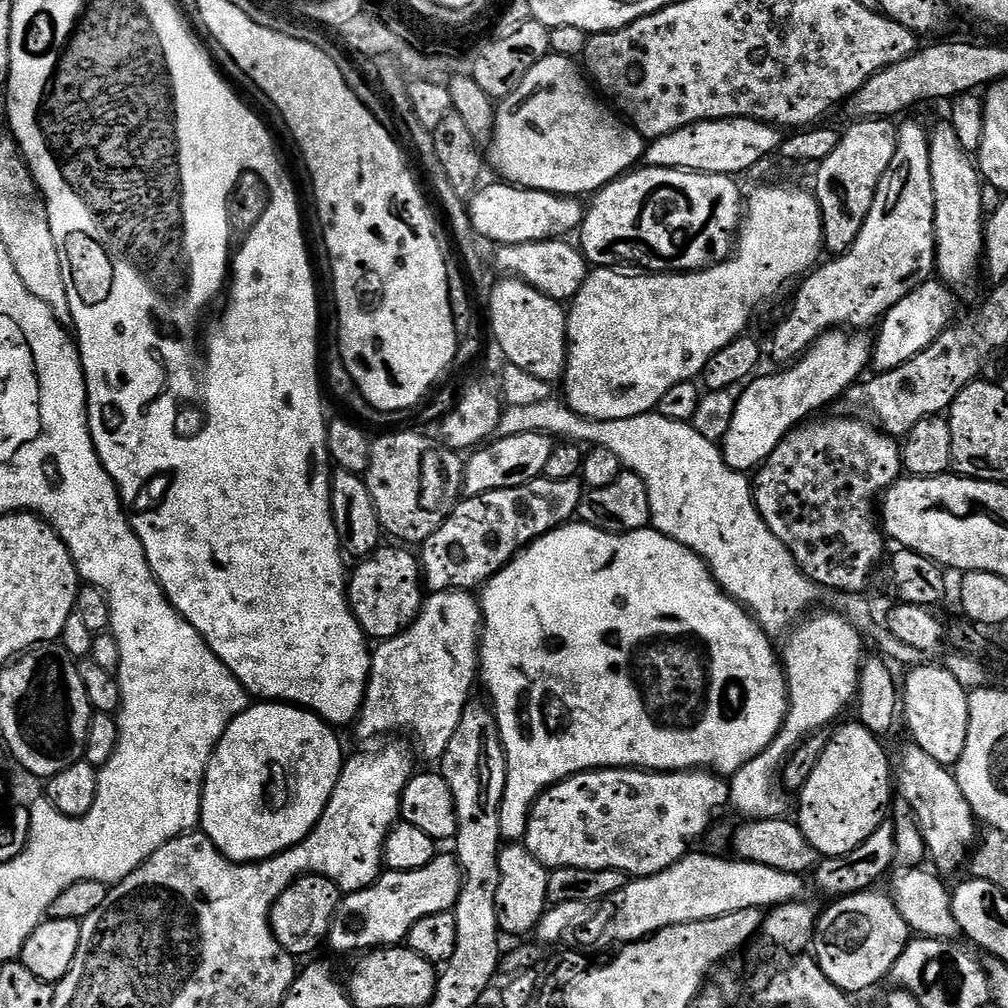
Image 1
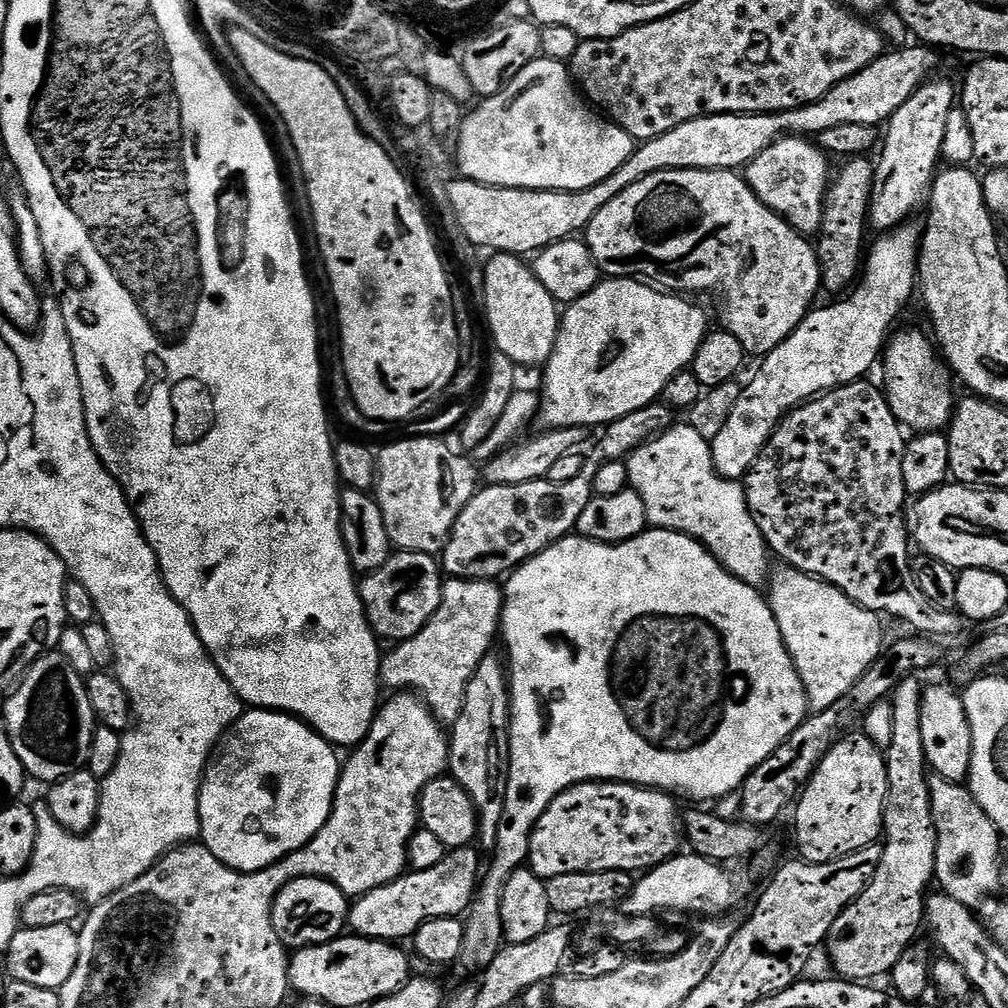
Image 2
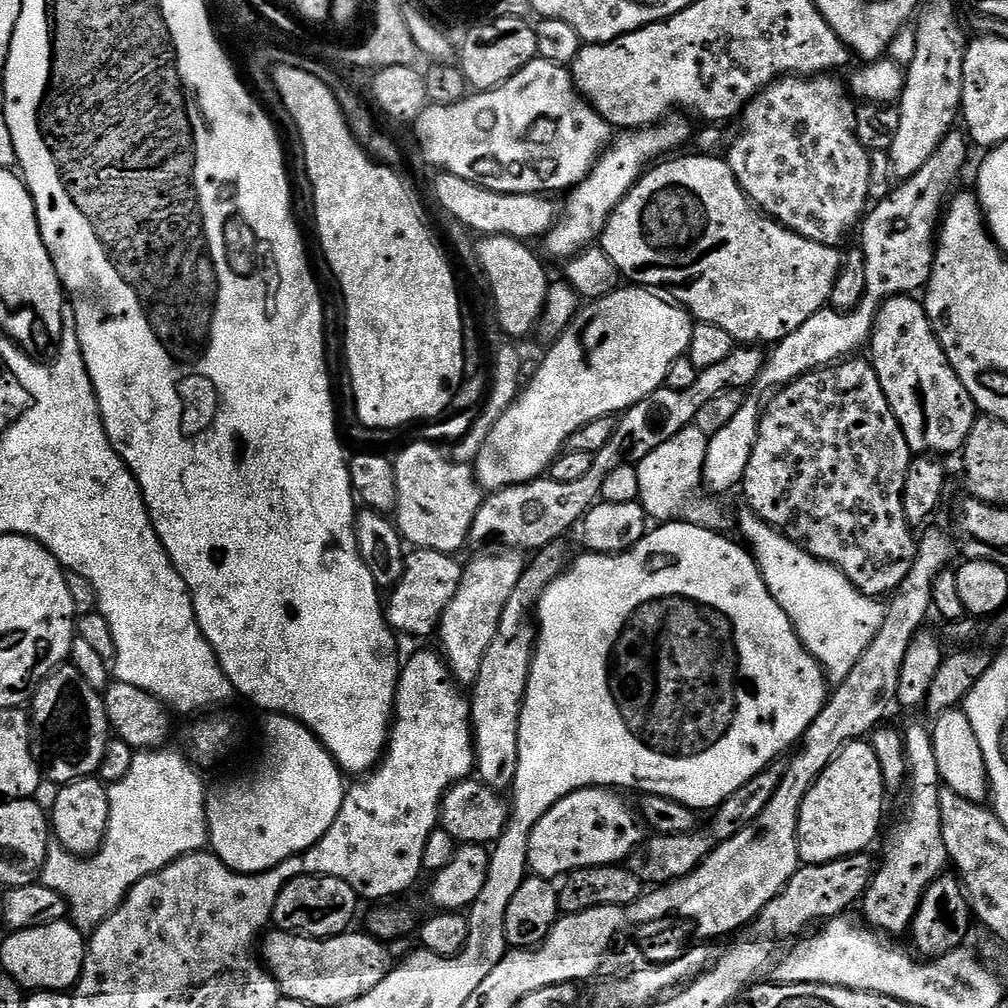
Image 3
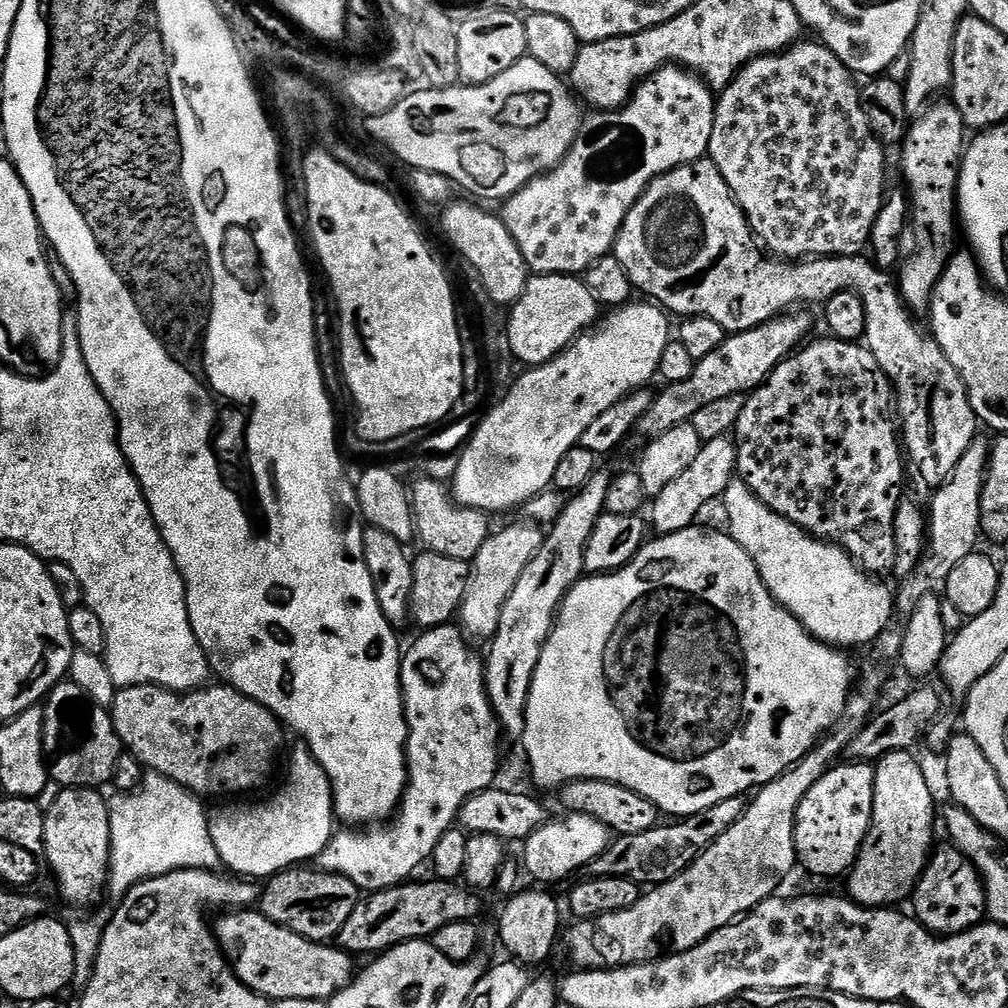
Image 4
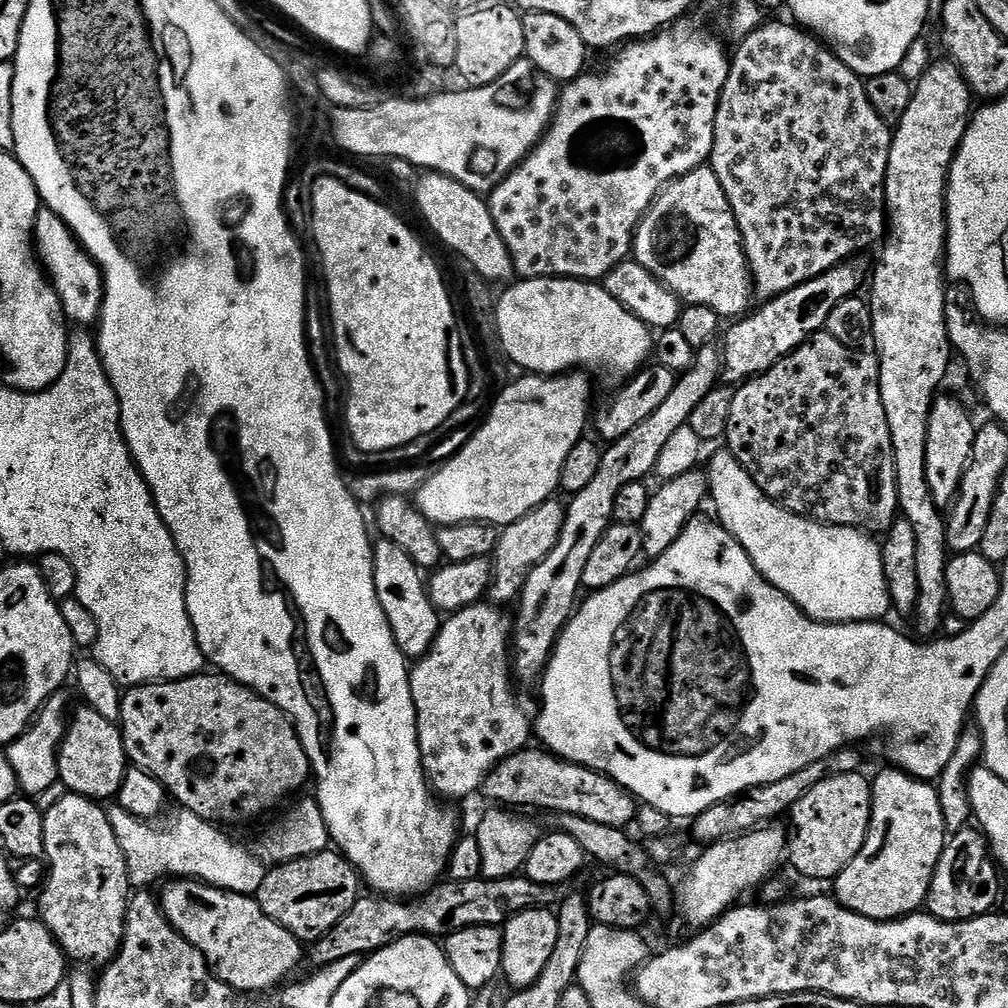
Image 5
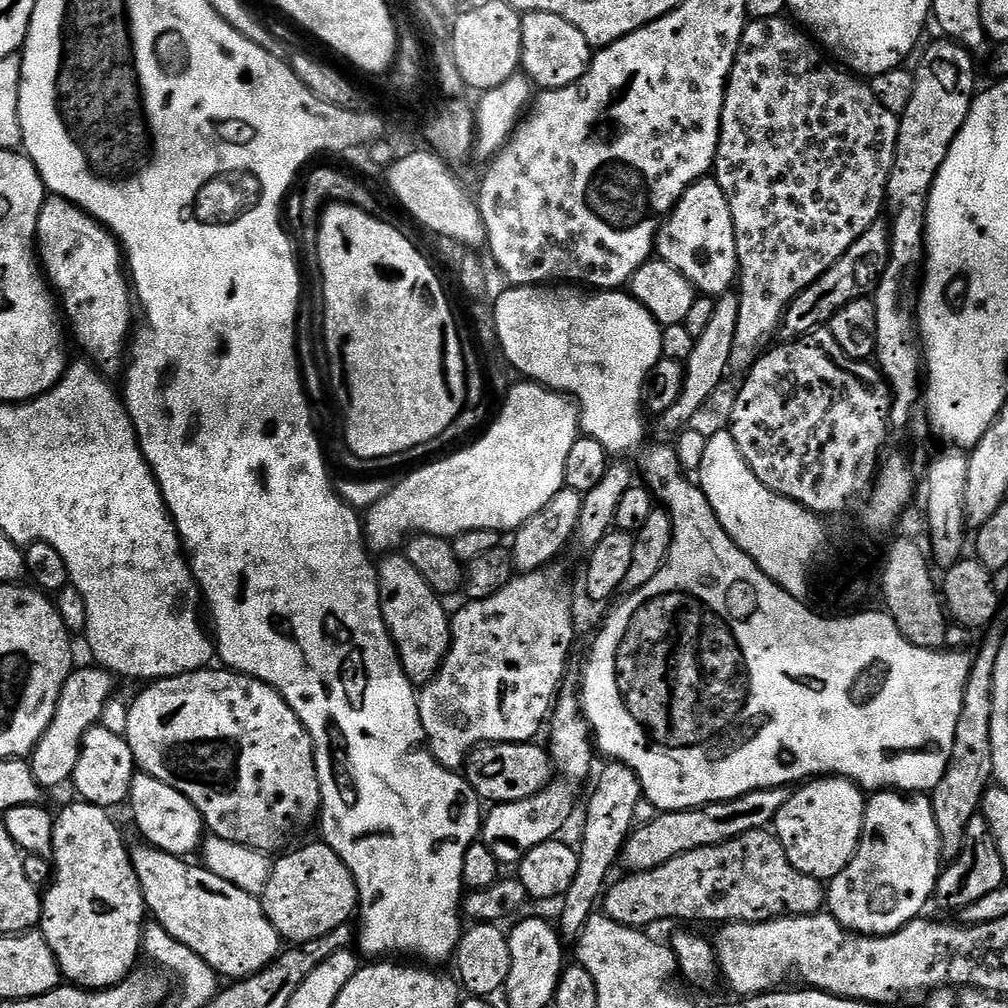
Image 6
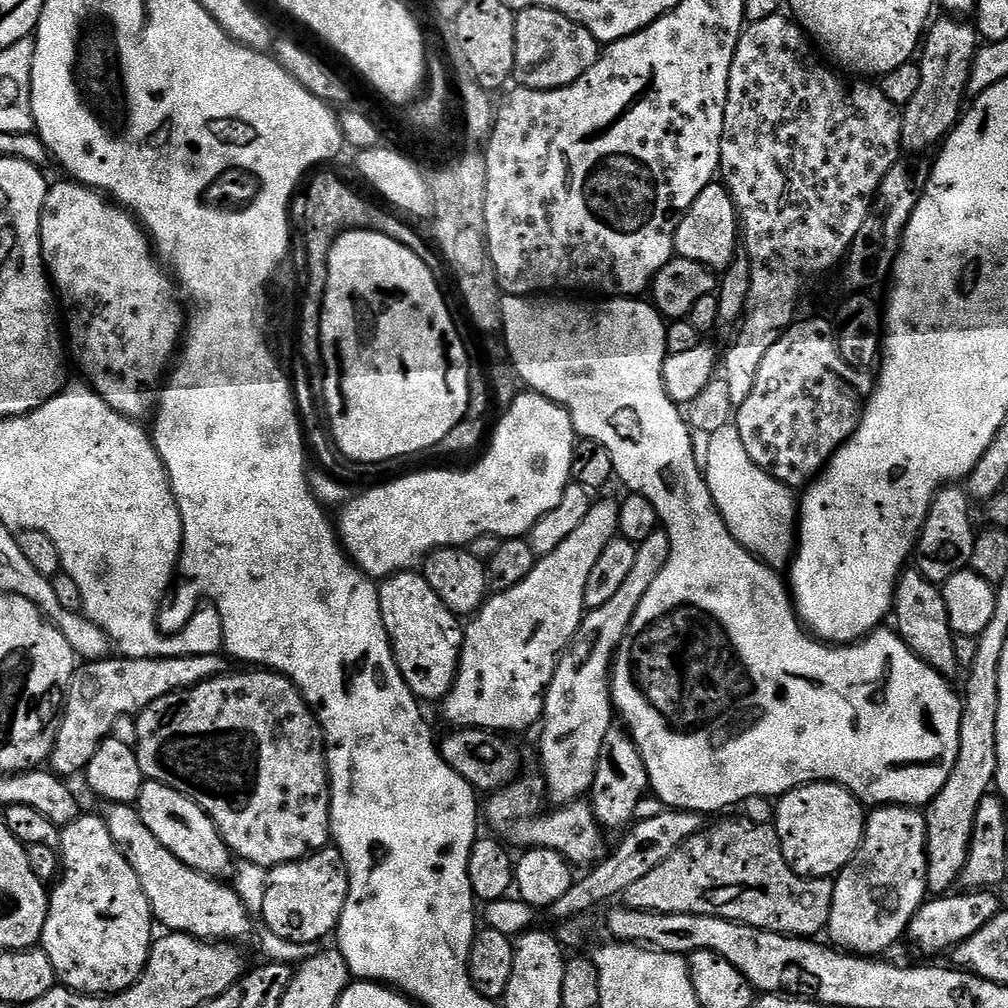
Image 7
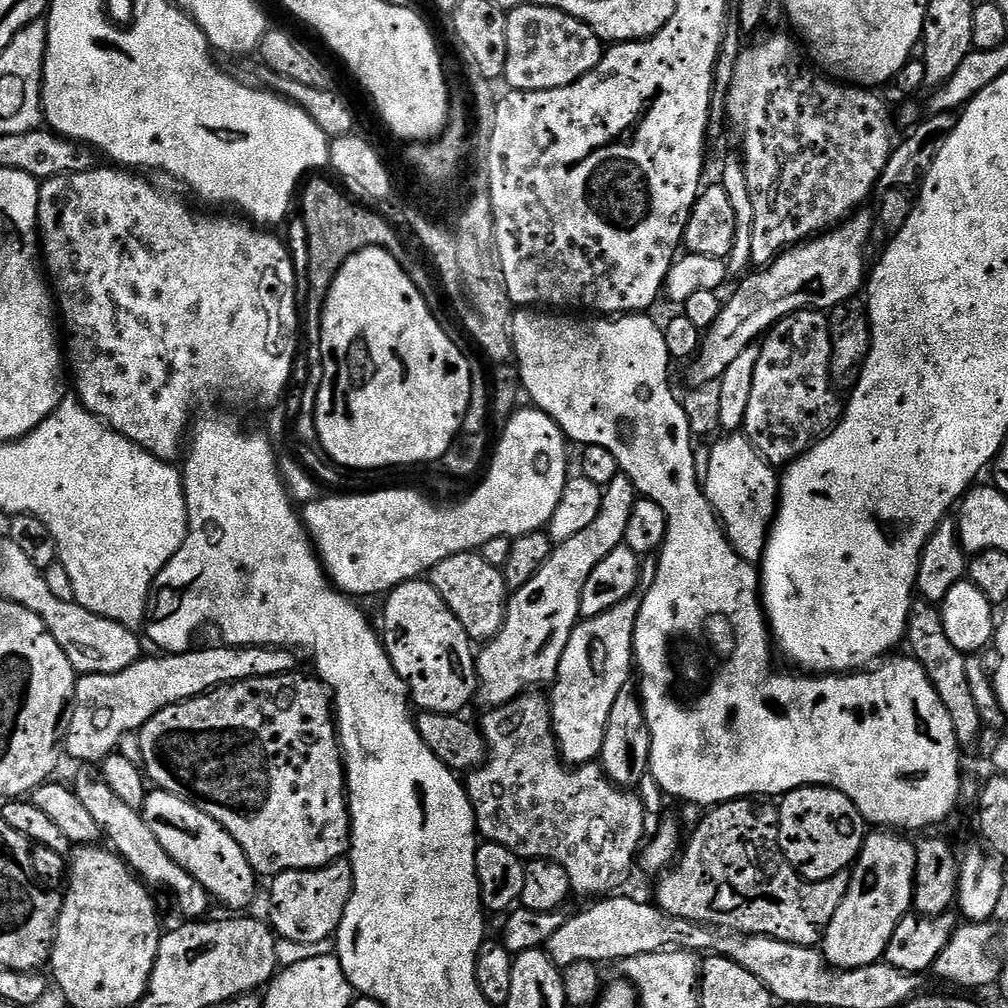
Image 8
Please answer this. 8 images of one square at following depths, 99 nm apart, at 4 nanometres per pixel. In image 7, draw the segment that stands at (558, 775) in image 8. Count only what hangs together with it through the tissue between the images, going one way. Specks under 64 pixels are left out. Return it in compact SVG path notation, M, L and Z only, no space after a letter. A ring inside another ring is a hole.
M539 775L517 778L498 792L493 792L488 800L488 824L495 835L509 845L517 844L520 850L545 848L562 854L573 866L595 866L604 859L605 829L596 821L591 803L577 802L553 807L553 812L544 812L546 785Z

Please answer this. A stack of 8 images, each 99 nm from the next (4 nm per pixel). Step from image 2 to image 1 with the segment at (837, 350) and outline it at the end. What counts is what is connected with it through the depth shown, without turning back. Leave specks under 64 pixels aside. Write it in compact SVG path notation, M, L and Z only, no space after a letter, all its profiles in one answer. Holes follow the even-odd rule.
M860 330L824 332L799 360L776 370L780 372L773 376L757 375L738 398L734 422L722 441L724 461L735 472L748 474L759 469L793 428L819 413L816 411L823 404L837 403L865 375L864 367L869 367L873 341L864 336Z

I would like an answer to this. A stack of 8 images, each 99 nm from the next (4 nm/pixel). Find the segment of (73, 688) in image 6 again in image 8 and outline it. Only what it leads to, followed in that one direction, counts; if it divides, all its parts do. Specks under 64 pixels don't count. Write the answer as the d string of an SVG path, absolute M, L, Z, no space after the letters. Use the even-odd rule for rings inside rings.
M217 642L213 648L196 646L186 652L156 655L160 656L145 655L118 674L81 675L77 679L62 741L67 759L69 756L80 760L76 762L103 762L119 749L122 737L128 732L139 732L154 714L172 704L201 696L223 684L297 671L295 651L258 644L237 646Z

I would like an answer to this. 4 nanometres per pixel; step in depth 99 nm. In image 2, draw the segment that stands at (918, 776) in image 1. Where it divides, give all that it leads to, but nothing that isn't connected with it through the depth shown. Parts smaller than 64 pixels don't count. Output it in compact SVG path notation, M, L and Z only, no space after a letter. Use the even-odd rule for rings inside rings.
M938 775L929 779L932 817L938 838L935 883L939 891L957 899L971 910L997 895L1000 888L1000 832L978 806L971 791L963 783Z

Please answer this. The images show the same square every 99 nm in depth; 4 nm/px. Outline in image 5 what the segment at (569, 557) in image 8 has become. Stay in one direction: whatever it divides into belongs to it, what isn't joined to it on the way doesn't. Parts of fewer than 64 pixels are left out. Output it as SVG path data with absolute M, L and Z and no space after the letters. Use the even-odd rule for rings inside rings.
M481 602L472 604L468 608L463 608L460 612L453 612L440 625L440 632L436 635L436 640L432 643L432 648L415 661L410 668L410 690L414 698L414 706L416 707L416 729L418 730L418 738L420 739L420 757L422 758L422 766L424 774L428 781L428 787L432 789L437 797L445 798L449 796L452 800L460 800L463 796L472 796L481 791L484 787L484 779L488 777L488 773L500 764L508 756L514 755L515 752L523 752L529 747L528 735L531 737L534 732L534 724L528 720L528 712L520 705L520 700L516 697L516 692L512 689L514 685L514 673L510 667L510 641L512 638L513 621L510 619L503 607L497 606L492 602Z

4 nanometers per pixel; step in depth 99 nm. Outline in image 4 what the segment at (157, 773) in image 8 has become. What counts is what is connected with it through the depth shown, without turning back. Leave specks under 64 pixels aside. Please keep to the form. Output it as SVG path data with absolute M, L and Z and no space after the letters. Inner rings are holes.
M227 682L209 683L207 686L193 688L191 692L174 692L170 688L160 688L156 684L135 684L129 688L120 688L117 691L114 702L110 709L112 721L116 727L116 733L120 739L121 745L142 765L148 772L157 772L159 776L170 778L174 782L178 782L178 786L188 789L189 792L201 797L220 796L224 792L224 788L228 792L252 792L268 775L272 772L272 767L276 764L276 759L280 756L280 747L284 744L285 725L277 720L275 714L266 706L262 706L258 702L254 702L254 698L243 696L239 690L233 688Z

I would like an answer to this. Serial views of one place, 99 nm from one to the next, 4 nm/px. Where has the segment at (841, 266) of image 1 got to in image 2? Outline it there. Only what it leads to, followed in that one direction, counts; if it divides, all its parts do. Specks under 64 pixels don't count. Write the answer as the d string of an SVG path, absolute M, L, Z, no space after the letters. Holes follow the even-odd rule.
M929 78L924 81L924 84L917 90L914 94L910 94L910 98L902 106L898 106L898 110L894 115L892 115L886 122L886 129L888 128L888 133L883 133L882 136L882 146L884 144L884 149L880 152L880 160L876 164L876 186L872 194L872 206L870 209L870 224L873 229L877 228L877 233L883 234L891 229L899 228L901 224L905 223L909 219L908 216L911 214L915 208L925 207L926 201L929 199L932 182L934 177L937 175L938 167L936 168L936 163L941 163L942 157L940 151L942 150L942 142L946 138L946 121L950 119L950 110L957 107L958 104L958 88L951 84L948 80L936 80L937 78Z

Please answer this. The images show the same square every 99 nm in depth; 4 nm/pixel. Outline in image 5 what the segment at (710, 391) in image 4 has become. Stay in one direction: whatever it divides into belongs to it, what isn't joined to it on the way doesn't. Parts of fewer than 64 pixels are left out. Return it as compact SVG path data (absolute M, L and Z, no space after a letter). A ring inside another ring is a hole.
M857 254L852 257L851 260L845 260L843 264L835 264L833 268L828 271L822 273L818 278L814 278L813 280L807 280L805 284L799 284L798 286L794 286L794 290L786 290L782 294L778 294L772 300L765 300L753 311L751 314L745 315L743 318L737 319L735 321L736 324L733 326L732 329L725 331L722 336L722 380L725 385L728 386L739 386L744 383L746 380L753 380L755 376L760 376L766 370L770 370L773 366L777 364L782 358L786 358L789 356L791 352L794 350L798 350L798 346L802 346L806 343L811 336L815 336L816 333L825 331L828 327L828 319L830 318L830 313L834 311L834 306L838 306L838 302L842 302L846 298L850 298L851 296L857 295L861 290L860 287L865 287L866 281L869 279L870 276L870 260L868 264L869 257L864 254Z

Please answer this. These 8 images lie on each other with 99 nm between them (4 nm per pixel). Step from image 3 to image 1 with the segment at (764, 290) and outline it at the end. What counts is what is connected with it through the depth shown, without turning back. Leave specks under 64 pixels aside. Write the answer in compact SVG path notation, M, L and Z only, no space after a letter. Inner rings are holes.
M637 167L627 174L605 184L599 192L591 197L592 205L587 205L584 220L578 229L578 247L584 254L589 265L596 268L616 268L633 264L633 269L647 270L649 273L657 272L697 272L700 268L707 268L717 258L728 258L733 255L734 241L738 235L738 229L742 223L742 196L740 200L740 188L737 181L731 176L719 176L718 174L706 174L705 172L683 172L682 170L670 170L669 168Z

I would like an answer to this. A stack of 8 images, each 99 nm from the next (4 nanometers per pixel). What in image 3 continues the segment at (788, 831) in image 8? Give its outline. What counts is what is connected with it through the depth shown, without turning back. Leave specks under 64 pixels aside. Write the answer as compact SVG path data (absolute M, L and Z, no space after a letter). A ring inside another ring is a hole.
M856 740L847 744L837 756L822 770L822 774L814 782L814 786L806 794L798 814L798 854L805 865L829 864L847 856L859 856L869 851L868 847L876 840L880 832L880 823L884 820L884 779L882 766L878 766L878 754L871 743Z

